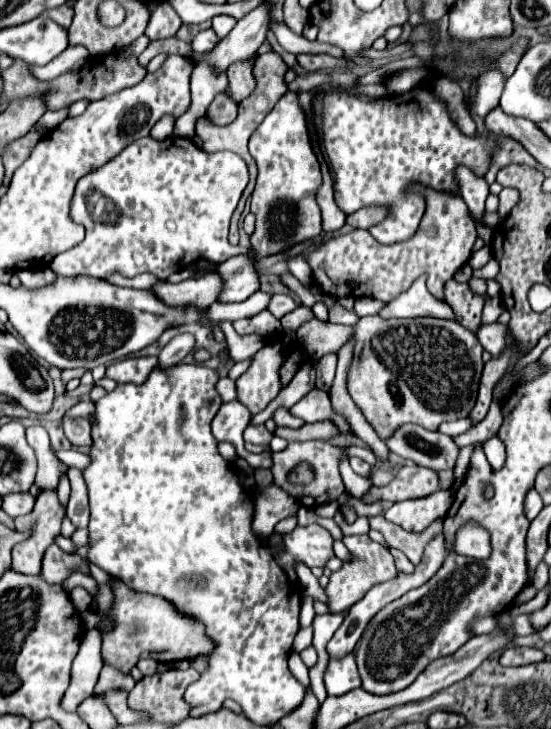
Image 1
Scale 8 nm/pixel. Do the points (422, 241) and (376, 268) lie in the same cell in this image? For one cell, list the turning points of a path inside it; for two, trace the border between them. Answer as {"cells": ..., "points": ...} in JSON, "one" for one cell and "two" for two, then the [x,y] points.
{"cells":"one","points":[[397,249]]}

